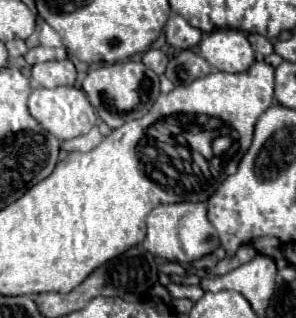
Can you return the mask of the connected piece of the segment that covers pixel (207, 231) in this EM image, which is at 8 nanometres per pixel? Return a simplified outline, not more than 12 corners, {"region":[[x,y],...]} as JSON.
{"region":[[206,203],[152,209],[142,245],[184,265],[220,239]]}

